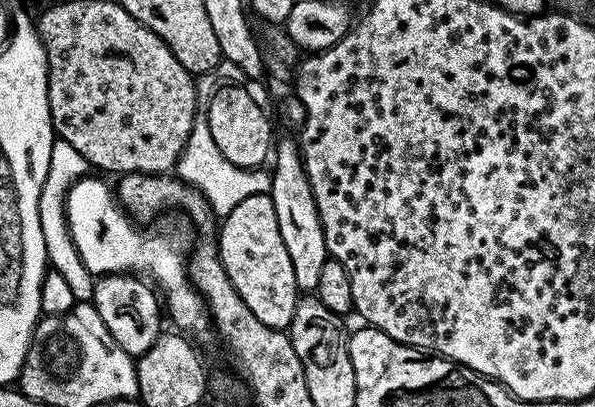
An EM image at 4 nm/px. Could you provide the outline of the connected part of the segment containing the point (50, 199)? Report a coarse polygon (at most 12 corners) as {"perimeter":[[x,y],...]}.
{"perimeter":[[54,140],[39,195],[39,223],[52,272],[92,302],[95,277],[75,247],[65,200],[89,161]]}

